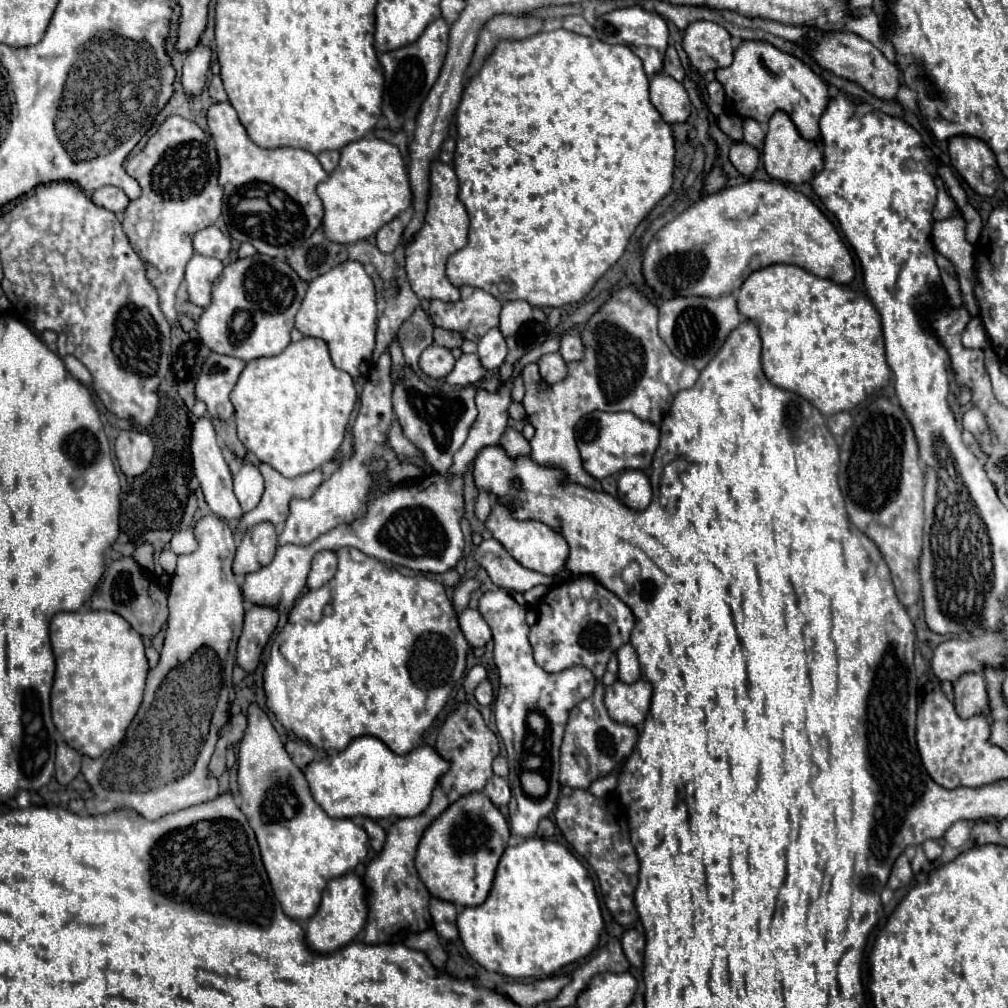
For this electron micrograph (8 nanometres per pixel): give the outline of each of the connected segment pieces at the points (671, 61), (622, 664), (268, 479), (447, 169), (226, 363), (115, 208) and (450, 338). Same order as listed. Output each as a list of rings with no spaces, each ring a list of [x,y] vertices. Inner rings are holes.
[[[673,46],[667,48],[665,60],[663,60],[663,72],[669,74],[669,76],[673,76],[673,78],[679,80],[679,82],[683,82],[683,78],[685,78],[685,70],[683,70],[681,60],[679,60],[679,56],[677,56],[677,50],[675,50]]]
[[[625,644],[617,650],[617,660],[619,660],[619,676],[617,676],[619,680],[635,682],[641,678],[639,660],[637,660],[637,654],[635,654],[631,644]]]
[[[261,464],[259,470],[265,478],[265,492],[257,508],[241,516],[237,524],[239,534],[261,522],[271,522],[277,530],[281,530],[289,516],[289,500],[291,498],[309,498],[323,482],[321,470],[313,470],[297,478],[285,478],[269,464]]]
[[[433,162],[431,196],[429,196],[429,208],[425,214],[425,224],[413,236],[411,244],[407,244],[405,248],[405,272],[413,292],[419,298],[425,298],[425,300],[439,298],[443,302],[459,300],[459,288],[447,280],[445,264],[451,254],[455,254],[467,244],[467,234],[469,234],[469,216],[463,202],[459,200],[459,182],[457,182],[455,170],[443,162]]]
[[[211,354],[207,358],[203,372],[197,380],[195,394],[197,394],[197,400],[203,400],[207,404],[207,412],[211,418],[233,416],[235,408],[229,400],[229,394],[237,384],[237,378],[243,368],[245,368],[245,362],[239,358],[231,358],[223,354]]]
[[[103,186],[103,188],[99,188],[99,190],[93,192],[93,202],[95,202],[97,206],[103,206],[103,208],[119,214],[119,212],[123,212],[123,210],[127,208],[129,198],[127,198],[127,194],[125,194],[121,188],[117,188],[117,186]]]
[[[435,328],[433,336],[435,336],[435,344],[445,348],[455,348],[463,344],[463,336],[459,336],[459,332],[447,332],[443,328]]]

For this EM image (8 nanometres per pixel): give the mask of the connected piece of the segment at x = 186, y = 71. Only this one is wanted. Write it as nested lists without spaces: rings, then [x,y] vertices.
[[[197,44],[193,50],[187,52],[185,64],[183,64],[183,88],[189,96],[201,94],[205,82],[207,82],[207,72],[211,68],[211,48]]]

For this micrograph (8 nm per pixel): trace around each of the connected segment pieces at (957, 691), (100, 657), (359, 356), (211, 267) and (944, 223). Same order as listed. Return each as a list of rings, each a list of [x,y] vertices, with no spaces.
[[[967,672],[953,682],[955,708],[961,718],[971,718],[975,714],[989,714],[987,686],[981,672]]]
[[[87,610],[87,612],[59,612],[53,616],[51,626],[51,646],[57,660],[55,682],[51,688],[51,712],[53,724],[63,734],[65,742],[91,758],[99,758],[105,750],[113,748],[125,736],[135,712],[143,700],[143,688],[147,678],[147,658],[143,650],[141,636],[123,620],[123,616],[107,610]]]
[[[347,260],[331,272],[309,282],[303,306],[295,316],[295,328],[305,336],[315,336],[327,342],[331,360],[339,370],[349,372],[353,378],[365,376],[371,368],[371,354],[375,348],[375,286],[363,270],[361,262]]]
[[[195,254],[185,270],[185,282],[189,290],[189,300],[197,306],[207,308],[211,304],[211,284],[221,274],[223,262],[207,256]]]
[[[961,216],[935,222],[933,244],[939,254],[949,258],[957,270],[961,284],[961,296],[967,312],[971,316],[979,314],[979,304],[975,300],[975,270],[973,270],[973,246],[965,240],[965,220]]]

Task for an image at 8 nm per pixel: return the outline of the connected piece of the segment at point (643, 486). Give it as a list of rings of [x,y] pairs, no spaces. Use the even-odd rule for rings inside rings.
[[[623,470],[619,480],[619,500],[633,508],[633,510],[645,510],[651,502],[651,484],[643,470]]]

